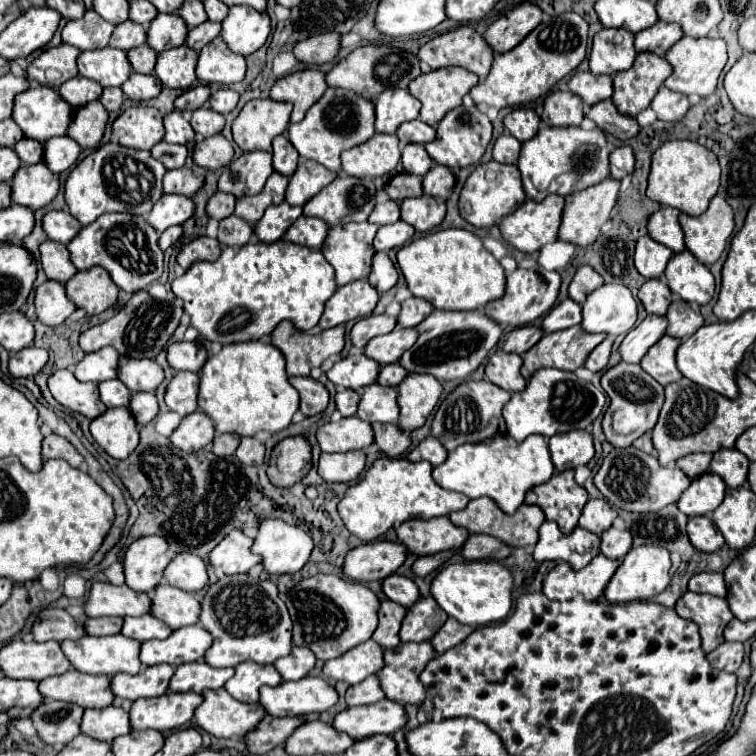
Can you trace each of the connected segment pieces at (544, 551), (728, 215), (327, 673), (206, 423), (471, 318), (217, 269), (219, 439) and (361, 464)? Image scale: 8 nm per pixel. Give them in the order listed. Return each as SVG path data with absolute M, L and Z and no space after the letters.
M543 522L539 540L533 550L535 562L569 562L573 570L581 570L599 554L599 536L577 526L571 534L561 534L557 524Z
M715 196L707 212L701 216L681 214L679 222L685 232L687 250L693 252L695 258L705 266L711 266L719 260L735 228L733 208L721 196Z
M367 640L357 648L351 648L341 658L327 660L323 664L323 676L343 680L347 684L359 684L367 676L383 668L383 648L375 640Z
M195 410L193 414L181 420L181 424L169 436L169 440L183 452L197 452L199 448L207 446L213 440L213 434L215 434L213 420L205 416L201 410Z
M433 310L425 322L417 324L419 332L417 342L401 356L399 364L407 372L431 374L437 380L465 380L471 372L479 368L479 364L487 358L489 350L499 342L503 330L501 326L487 318L481 310L471 312L449 312L449 310Z
M277 240L271 244L257 242L237 248L227 246L223 248L219 260L193 264L183 276L175 278L171 286L173 294L185 302L185 312L191 318L191 326L199 330L203 338L221 344L259 340L261 336L271 334L281 320L291 320L297 330L311 330L317 326L321 318L323 304L337 290L333 266L323 258L319 250L299 244L289 244L285 240Z
M217 434L215 436L215 440L213 440L213 454L215 456L229 456L229 454L233 454L235 450L237 450L237 446L239 446L239 436L235 436L235 434Z
M351 450L345 454L321 454L319 476L325 482L351 482L357 480L365 468L365 454Z

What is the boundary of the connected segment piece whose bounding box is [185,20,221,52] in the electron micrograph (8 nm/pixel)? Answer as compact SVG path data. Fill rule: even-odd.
M207 20L207 22L203 22L203 24L199 24L199 26L189 30L185 44L199 52L205 44L209 44L213 38L217 38L219 32L221 32L221 24L215 24L215 22Z

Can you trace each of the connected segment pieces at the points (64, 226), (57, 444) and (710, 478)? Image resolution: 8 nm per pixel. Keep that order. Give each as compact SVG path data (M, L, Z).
M59 210L59 212L47 212L43 216L43 230L49 240L67 244L77 236L77 232L81 230L81 224L69 212Z
M49 434L43 438L43 460L49 458L63 458L75 468L79 468L83 462L83 456L73 448L73 444L57 434Z
M705 472L691 482L677 506L687 516L711 514L723 502L725 488L727 486L721 480L721 476L717 476L715 472Z

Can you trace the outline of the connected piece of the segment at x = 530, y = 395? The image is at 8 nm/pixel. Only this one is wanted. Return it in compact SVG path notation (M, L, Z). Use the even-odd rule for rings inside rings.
M541 368L529 378L525 390L515 392L511 396L511 400L503 408L503 418L507 424L507 432L517 442L523 442L531 434L551 438L557 432L585 430L601 414L603 404L605 404L603 390L595 388L591 382L577 378L573 372Z

